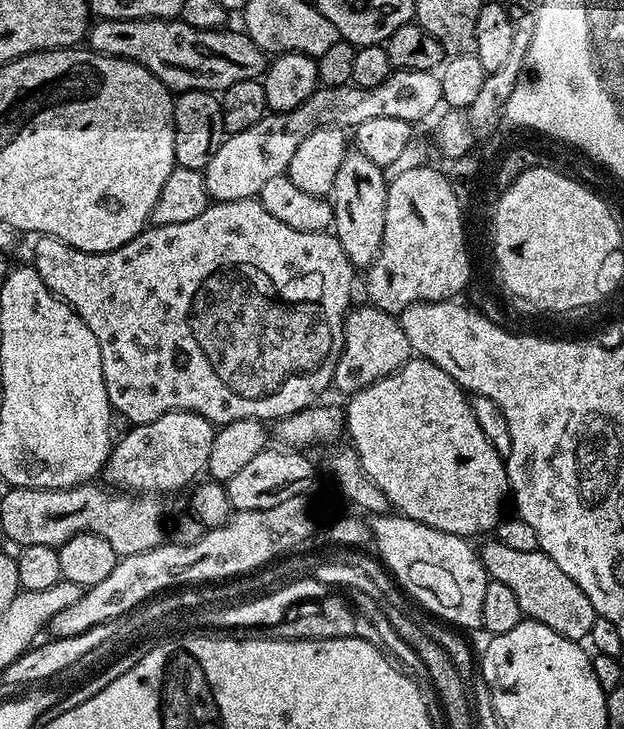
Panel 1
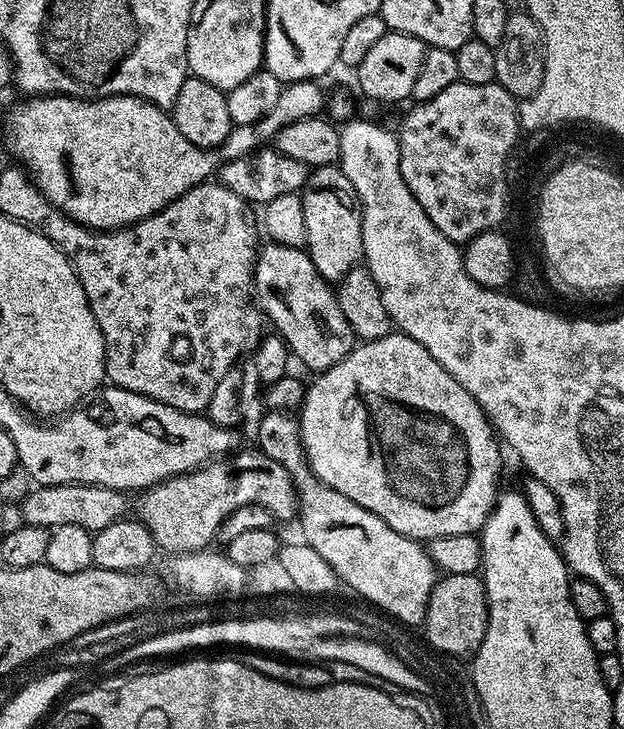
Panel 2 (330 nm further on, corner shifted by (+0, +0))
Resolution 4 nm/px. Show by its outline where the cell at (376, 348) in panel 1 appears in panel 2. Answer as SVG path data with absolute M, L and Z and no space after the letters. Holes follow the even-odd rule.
M271 242L265 243L256 253L256 271L254 273L254 300L259 311L273 324L275 335L286 342L289 353L296 356L312 371L319 374L338 366L342 358L350 355L354 347L354 337L350 330L350 322L342 314L342 306L338 302L333 285L318 274L314 262L307 251L294 246L282 246Z

